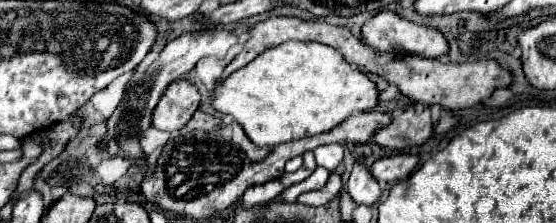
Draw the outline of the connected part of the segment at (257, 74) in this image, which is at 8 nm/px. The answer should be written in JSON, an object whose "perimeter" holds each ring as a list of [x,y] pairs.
{"perimeter":[[[287,41],[279,47],[273,47],[261,53],[249,65],[231,73],[225,81],[217,81],[213,91],[213,107],[219,113],[231,115],[257,147],[275,147],[285,141],[295,141],[331,131],[351,115],[369,111],[379,103],[377,85],[371,79],[367,79],[363,71],[345,63],[341,59],[341,53],[333,47],[315,41]]]}

